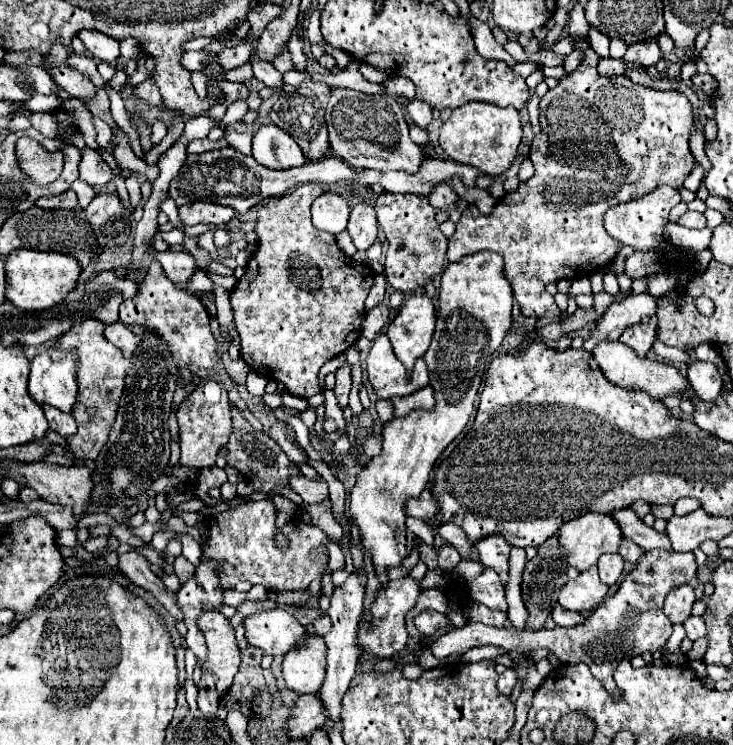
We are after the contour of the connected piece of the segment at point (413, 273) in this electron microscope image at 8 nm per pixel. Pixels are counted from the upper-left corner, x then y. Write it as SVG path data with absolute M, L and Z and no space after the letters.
M382 192L376 198L376 212L378 224L388 240L388 252L384 254L384 276L394 290L404 294L416 292L424 288L430 278L442 274L448 242L440 232L436 210L430 206L428 196Z

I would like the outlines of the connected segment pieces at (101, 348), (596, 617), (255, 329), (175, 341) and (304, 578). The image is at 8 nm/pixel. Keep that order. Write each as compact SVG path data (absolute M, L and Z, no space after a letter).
M86 318L58 340L60 350L74 348L78 352L78 402L72 410L72 416L78 420L78 432L68 438L70 450L76 458L94 460L104 442L108 440L108 432L116 418L120 394L124 390L126 370L132 368L132 358L126 358L116 346L112 346L102 332L104 324L100 320Z
M652 550L644 552L640 564L632 568L632 572L624 578L618 592L602 602L586 620L576 628L542 628L540 632L524 630L514 632L514 628L492 628L478 622L468 622L464 628L452 628L448 634L440 636L436 642L428 644L434 658L446 658L456 652L466 652L474 646L500 646L506 652L530 652L536 648L548 648L560 660L560 664L578 664L584 662L592 670L592 674L604 684L610 692L614 688L612 674L618 666L618 660L624 656L642 656L644 652L664 650L668 638L672 636L672 622L664 616L662 604L670 590L692 582L696 576L696 560L692 552L666 552Z
M302 184L294 192L264 200L258 208L256 228L258 248L246 264L244 276L230 292L236 330L242 340L242 358L260 376L282 380L286 390L300 398L318 394L318 370L324 362L346 352L358 338L364 320L364 300L374 284L374 272L338 250L328 232L320 232L310 222L310 204L324 192L320 184Z
M156 264L150 266L148 276L144 282L138 286L138 294L130 300L124 300L120 306L120 320L124 324L138 324L156 330L162 340L170 346L174 360L178 364L188 366L188 368L214 368L218 364L216 353L216 340L210 332L210 322L208 322L208 312L202 306L200 298L194 294L188 294L180 290L176 284L172 284L164 270Z
M266 496L258 502L238 504L236 508L208 518L208 540L200 546L200 560L224 562L218 568L218 580L226 590L234 588L240 580L248 580L252 584L262 584L270 592L302 592L312 580L322 578L328 562L328 538L318 526L306 524L300 518L290 520L282 528L282 532L290 538L288 552L278 552L274 546L274 532L276 508L272 498Z

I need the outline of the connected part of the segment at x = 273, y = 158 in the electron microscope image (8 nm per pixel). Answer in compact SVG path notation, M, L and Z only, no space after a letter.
M264 124L254 136L254 158L258 164L272 170L286 170L302 166L306 156L292 136L280 130L276 124Z

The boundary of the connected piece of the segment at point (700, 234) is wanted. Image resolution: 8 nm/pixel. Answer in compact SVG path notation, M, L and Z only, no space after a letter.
M670 222L666 228L664 228L664 238L670 240L678 250L690 254L690 256L696 256L698 252L706 250L710 240L712 240L712 230L710 228L704 228L704 230L688 230L680 224L674 224Z

